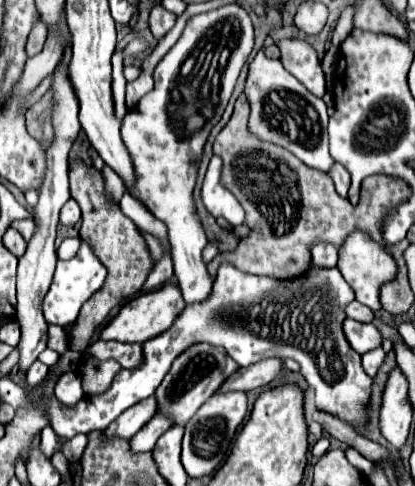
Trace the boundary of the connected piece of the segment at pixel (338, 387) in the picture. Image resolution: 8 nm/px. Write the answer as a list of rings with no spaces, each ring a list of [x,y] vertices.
[[[223,266],[221,274],[217,274],[217,278],[213,282],[213,290],[207,300],[187,304],[183,308],[183,312],[175,318],[175,322],[169,330],[143,342],[143,364],[133,370],[123,368],[121,372],[117,372],[111,386],[105,392],[95,394],[95,396],[85,396],[75,406],[63,406],[55,396],[41,396],[41,400],[37,400],[37,408],[47,408],[49,426],[59,436],[65,436],[65,438],[73,438],[79,432],[89,434],[91,430],[105,430],[121,412],[125,412],[133,404],[155,394],[157,386],[161,384],[163,376],[169,372],[173,360],[179,354],[183,354],[193,344],[207,342],[213,346],[223,346],[227,350],[227,354],[239,366],[251,366],[265,358],[297,360],[301,364],[301,374],[305,376],[307,384],[315,388],[317,410],[329,412],[331,416],[335,416],[351,426],[365,428],[369,422],[369,400],[371,400],[373,380],[365,376],[363,366],[361,366],[361,356],[351,348],[351,344],[347,342],[347,338],[343,334],[343,320],[347,318],[345,306],[355,300],[355,292],[345,282],[343,274],[337,268],[315,268],[315,270],[311,268],[307,274],[303,274],[299,278],[275,280],[271,276],[239,274],[239,270],[235,270],[235,268],[229,268],[227,274],[225,272],[227,272],[227,268]]]

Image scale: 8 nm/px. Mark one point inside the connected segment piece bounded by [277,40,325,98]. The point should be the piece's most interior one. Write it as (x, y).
(298, 57)

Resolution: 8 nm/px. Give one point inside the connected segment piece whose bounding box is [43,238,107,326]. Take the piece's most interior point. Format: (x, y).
(76, 280)

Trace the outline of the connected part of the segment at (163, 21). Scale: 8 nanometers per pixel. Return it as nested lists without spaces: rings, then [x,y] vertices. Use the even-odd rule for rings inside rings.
[[[157,4],[153,10],[151,10],[151,16],[149,16],[149,28],[151,28],[151,34],[159,40],[163,38],[175,24],[177,16],[167,12],[161,4]]]

